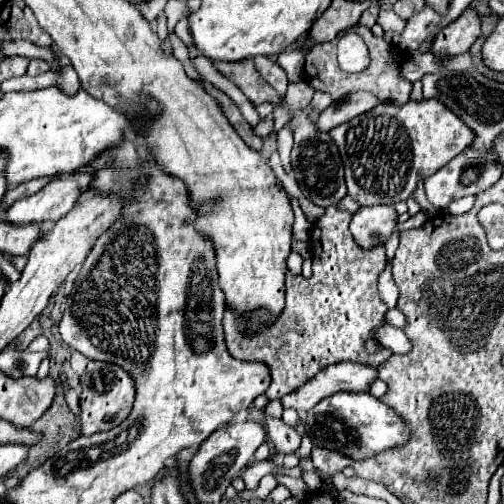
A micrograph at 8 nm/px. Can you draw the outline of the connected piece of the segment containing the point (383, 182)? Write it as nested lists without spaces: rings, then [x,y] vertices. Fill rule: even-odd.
[[[437,99],[409,101],[401,107],[397,107],[395,103],[379,105],[369,113],[363,113],[343,125],[337,125],[335,129],[329,131],[329,135],[337,143],[341,159],[343,159],[349,195],[363,207],[393,205],[399,201],[407,201],[409,195],[417,189],[417,183],[421,179],[437,173],[443,165],[447,165],[455,155],[459,155],[473,141],[471,129],[463,121],[459,121],[459,117],[451,113]]]

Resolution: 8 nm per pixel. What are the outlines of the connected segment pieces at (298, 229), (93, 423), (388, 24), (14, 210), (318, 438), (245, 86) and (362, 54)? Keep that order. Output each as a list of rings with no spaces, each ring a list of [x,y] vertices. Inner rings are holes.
[[[289,196],[289,201],[293,205],[293,211],[295,215],[295,225],[293,225],[293,235],[299,239],[299,241],[309,241],[309,235],[311,235],[311,223],[305,219],[299,203],[295,197]]]
[[[89,361],[85,373],[81,375],[81,435],[93,435],[99,431],[113,429],[119,425],[131,411],[135,401],[135,383],[129,373],[125,373],[121,367],[103,363],[103,361]]]
[[[381,9],[379,17],[377,17],[377,23],[383,27],[383,31],[395,31],[395,33],[401,33],[403,27],[405,27],[405,21],[403,19],[397,19],[397,15],[393,13],[392,9]],[[397,23],[399,23],[399,29],[395,29]]]
[[[73,173],[57,177],[39,193],[23,197],[9,205],[3,213],[3,221],[7,219],[13,225],[59,221],[65,213],[73,209],[75,201],[85,193],[91,179],[91,173]]]
[[[333,393],[307,411],[305,431],[313,445],[327,447],[349,455],[351,459],[363,459],[377,455],[385,449],[399,447],[407,441],[407,425],[385,403],[369,393]]]
[[[239,61],[239,63],[215,63],[215,67],[229,79],[233,81],[253,105],[261,103],[273,103],[279,105],[283,103],[283,97],[267,83],[261,79],[257,73],[253,61]]]
[[[349,31],[339,39],[339,65],[343,71],[349,73],[361,73],[361,69],[367,69],[367,65],[371,63],[369,59],[369,51],[365,41]]]

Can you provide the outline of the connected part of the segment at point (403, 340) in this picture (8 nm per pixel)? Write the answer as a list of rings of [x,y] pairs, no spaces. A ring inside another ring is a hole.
[[[387,325],[387,327],[379,329],[379,339],[381,339],[383,347],[389,347],[393,353],[409,353],[411,351],[411,341],[407,339],[403,329]]]

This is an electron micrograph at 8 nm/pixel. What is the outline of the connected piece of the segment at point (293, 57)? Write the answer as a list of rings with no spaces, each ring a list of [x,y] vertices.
[[[299,49],[285,51],[283,55],[279,55],[277,63],[287,71],[289,83],[303,81],[303,65],[305,65],[305,53],[303,51],[299,51]]]

